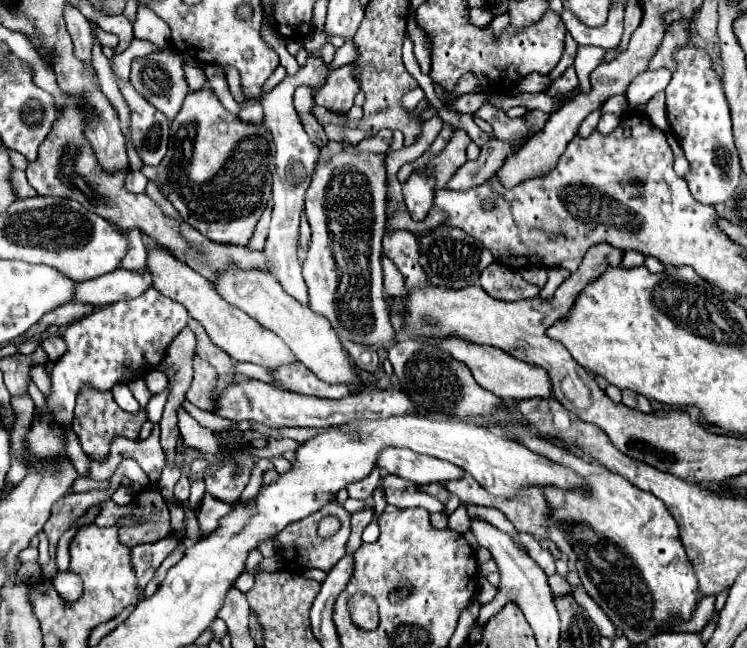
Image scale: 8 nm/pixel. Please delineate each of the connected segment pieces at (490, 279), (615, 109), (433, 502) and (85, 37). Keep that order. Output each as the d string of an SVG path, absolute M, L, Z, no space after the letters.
M499 262L487 266L481 274L481 288L497 300L527 300L535 298L541 288L525 282L517 270L511 270Z
M613 96L611 100L607 100L607 104L601 108L601 114L613 112L613 114L623 114L627 108L627 100L623 96Z
M383 474L381 480L383 480L381 488L383 488L387 504L393 504L397 508L417 508L419 506L429 512L443 512L443 504L437 498L421 492L419 486L403 478L391 476L391 474Z
M65 6L65 22L67 22L67 32L73 38L75 46L75 58L81 60L85 66L91 66L91 50L93 50L93 36L91 36L91 26L89 20L73 6Z

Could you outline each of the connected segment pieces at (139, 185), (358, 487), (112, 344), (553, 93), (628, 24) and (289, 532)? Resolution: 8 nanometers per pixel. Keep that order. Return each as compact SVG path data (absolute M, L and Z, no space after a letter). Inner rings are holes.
M129 172L127 174L127 186L131 188L131 192L145 192L147 186L147 178L143 172Z
M375 468L375 472L371 472L371 476L367 476L367 480L361 480L359 484L351 484L351 488L347 488L349 498L357 498L357 500L367 500L373 490L379 484L379 468Z
M149 288L139 298L97 308L93 314L73 322L63 334L69 352L49 372L51 392L45 396L45 410L35 408L25 436L25 450L31 464L53 462L65 456L63 434L71 430L77 390L83 384L111 390L123 380L143 378L161 362L173 338L187 326L187 318L189 314L181 304L167 300L167 296Z
M570 66L561 78L558 78L555 82L551 83L546 93L550 97L558 97L558 95L565 94L565 92L572 90L578 85L579 79L576 75L575 68L574 66Z
M629 2L627 8L625 8L625 32L623 32L623 38L619 42L621 50L627 46L631 34L635 32L635 28L637 28L639 22L641 22L641 8L639 8L637 2Z
M331 502L327 504L327 508L321 508L319 512L315 512L315 516L307 516L303 520L299 520L299 524L291 524L287 530L283 530L277 540L281 540L283 544L283 564L289 566L291 570L297 570L297 566L303 566L299 570L305 570L305 568L321 568L321 570L329 570L343 554L345 554L345 542L347 542L347 520L351 516L345 512L345 508L341 508L339 504ZM325 516L335 516L339 522L341 522L341 528L337 534L329 536L329 538L319 538L317 536L317 524L321 518Z

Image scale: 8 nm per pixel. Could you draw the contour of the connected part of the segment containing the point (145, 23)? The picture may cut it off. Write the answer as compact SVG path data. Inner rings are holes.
M141 2L137 8L137 18L133 22L133 32L137 38L149 40L161 48L171 46L171 28Z

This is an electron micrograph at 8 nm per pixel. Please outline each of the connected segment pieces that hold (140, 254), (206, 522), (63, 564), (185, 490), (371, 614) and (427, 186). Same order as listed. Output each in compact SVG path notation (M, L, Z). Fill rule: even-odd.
M131 230L129 236L131 236L131 252L127 254L127 260L123 260L121 266L141 272L145 268L145 264L147 264L147 252L145 252L143 242L141 242L141 232Z
M203 496L199 512L197 512L197 520L199 520L199 528L201 532L213 532L215 524L219 522L219 518L223 518L227 512L231 512L231 504L223 504L221 500L215 500L213 496Z
M69 528L63 536L61 536L61 540L59 540L59 544L57 544L57 554L55 554L55 562L57 562L57 572L63 572L63 570L67 570L67 566L69 566L69 556L67 556L67 542L71 542L71 534L75 532L77 528Z
M183 474L179 478L179 482L175 484L175 500L179 500L181 504L185 504L189 498L189 478Z
M353 594L348 598L350 617L357 628L375 630L379 626L379 610L369 594Z
M413 172L411 178L403 184L405 204L415 222L421 222L431 210L433 194L435 194L433 186L435 186L435 180L431 180L431 176L417 174L417 172Z

